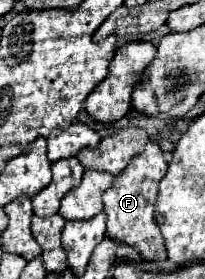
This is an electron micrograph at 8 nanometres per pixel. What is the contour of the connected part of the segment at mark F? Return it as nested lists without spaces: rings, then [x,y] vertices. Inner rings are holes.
[[[157,143],[145,147],[141,157],[135,157],[121,177],[115,177],[113,187],[103,195],[103,211],[107,215],[107,237],[113,241],[133,245],[145,261],[165,261],[167,251],[163,245],[163,237],[159,225],[155,223],[155,199],[159,193],[159,181],[167,173],[167,163],[163,159],[163,151]]]

